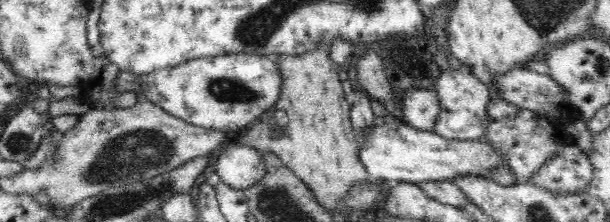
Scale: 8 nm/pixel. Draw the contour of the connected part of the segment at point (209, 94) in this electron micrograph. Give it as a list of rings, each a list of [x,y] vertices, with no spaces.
[[[244,52],[191,59],[140,77],[140,97],[184,122],[224,133],[249,127],[260,119],[280,97],[282,85],[276,62],[265,55]]]

